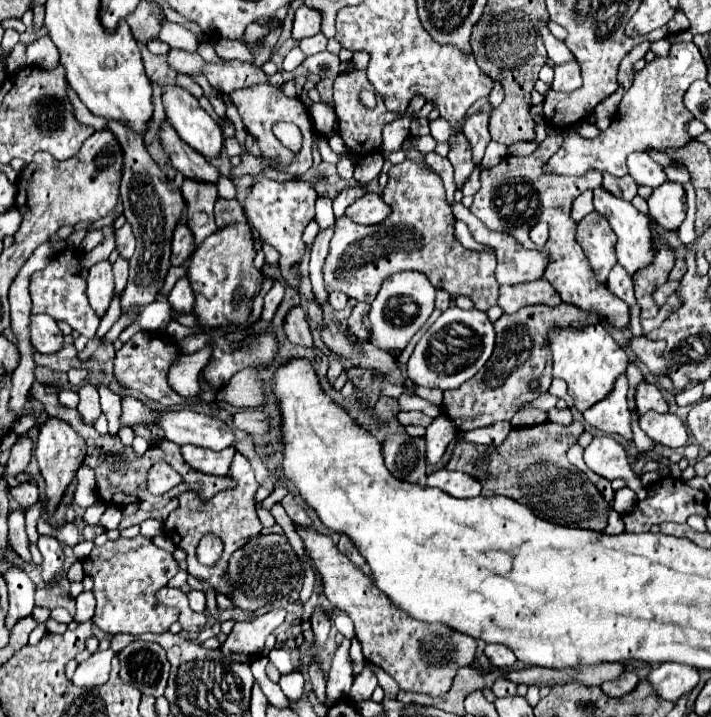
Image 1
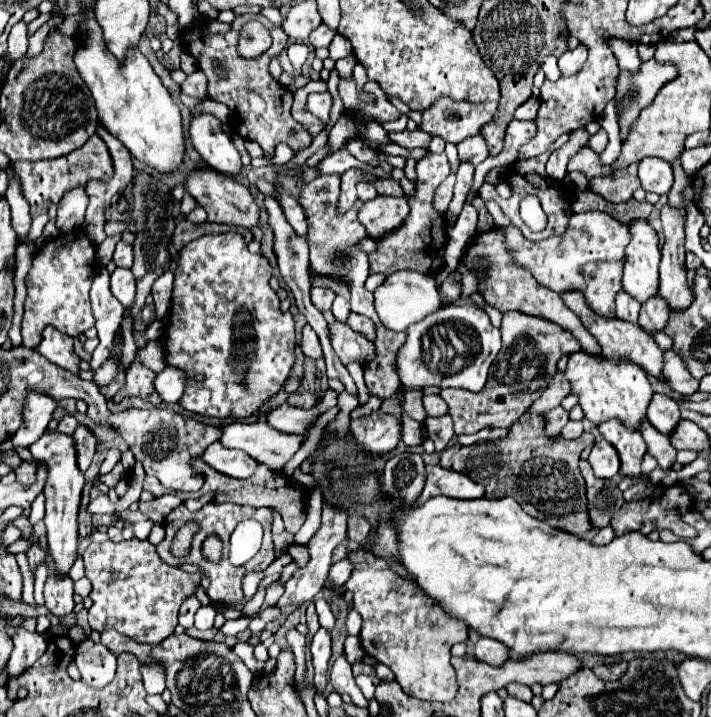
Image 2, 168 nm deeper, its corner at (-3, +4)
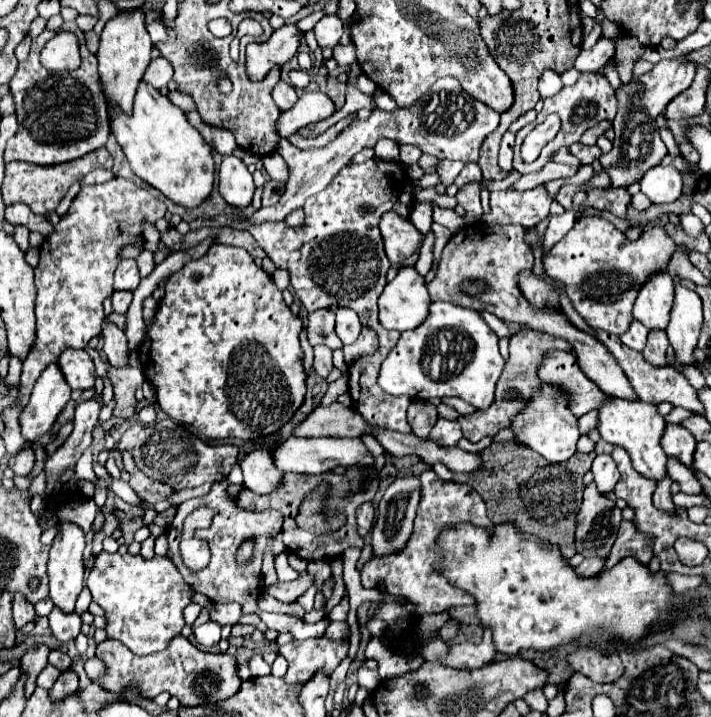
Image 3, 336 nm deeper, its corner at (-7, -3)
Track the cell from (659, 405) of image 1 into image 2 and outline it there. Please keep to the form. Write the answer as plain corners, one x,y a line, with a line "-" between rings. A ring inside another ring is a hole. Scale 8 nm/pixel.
654,394
648,406
648,420
662,434
670,434
674,426
680,422
678,402
666,394

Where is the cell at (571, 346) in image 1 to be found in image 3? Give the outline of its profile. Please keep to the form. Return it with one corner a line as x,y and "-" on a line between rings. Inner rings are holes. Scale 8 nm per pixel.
610,397
598,411
600,411
598,431
600,431
602,439
616,447
622,447
630,455
632,465
638,473
642,473
648,479
662,481
668,475
668,471
666,471
668,457
660,445
660,437
664,435
666,421
664,421
664,417
658,415
656,405
650,405
644,401
624,401
624,399

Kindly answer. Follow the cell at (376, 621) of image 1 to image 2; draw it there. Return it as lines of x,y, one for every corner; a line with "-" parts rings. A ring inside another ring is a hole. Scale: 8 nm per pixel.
360,548
348,552
348,560
354,568
344,588
352,594
352,608
362,616
360,642
366,654
384,662
406,694
420,700
452,700
458,684
450,664
450,648
456,642
468,642
468,626
444,614
410,578
392,572
382,558

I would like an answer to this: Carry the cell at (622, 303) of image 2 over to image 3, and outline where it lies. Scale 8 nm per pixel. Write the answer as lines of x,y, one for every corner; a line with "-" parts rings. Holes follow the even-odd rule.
632,321
630,329
624,335
620,335
620,341
634,351
642,351
646,345
646,335
648,335
648,329
644,329
640,321

